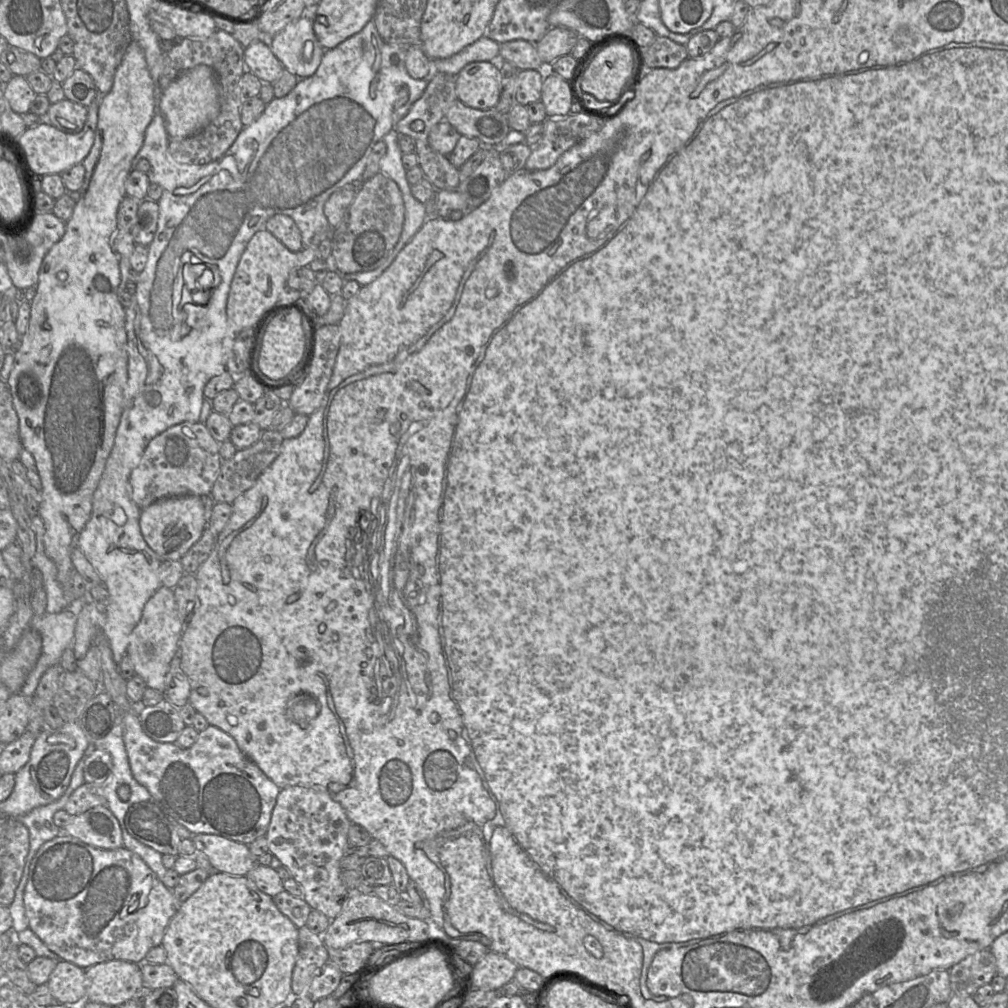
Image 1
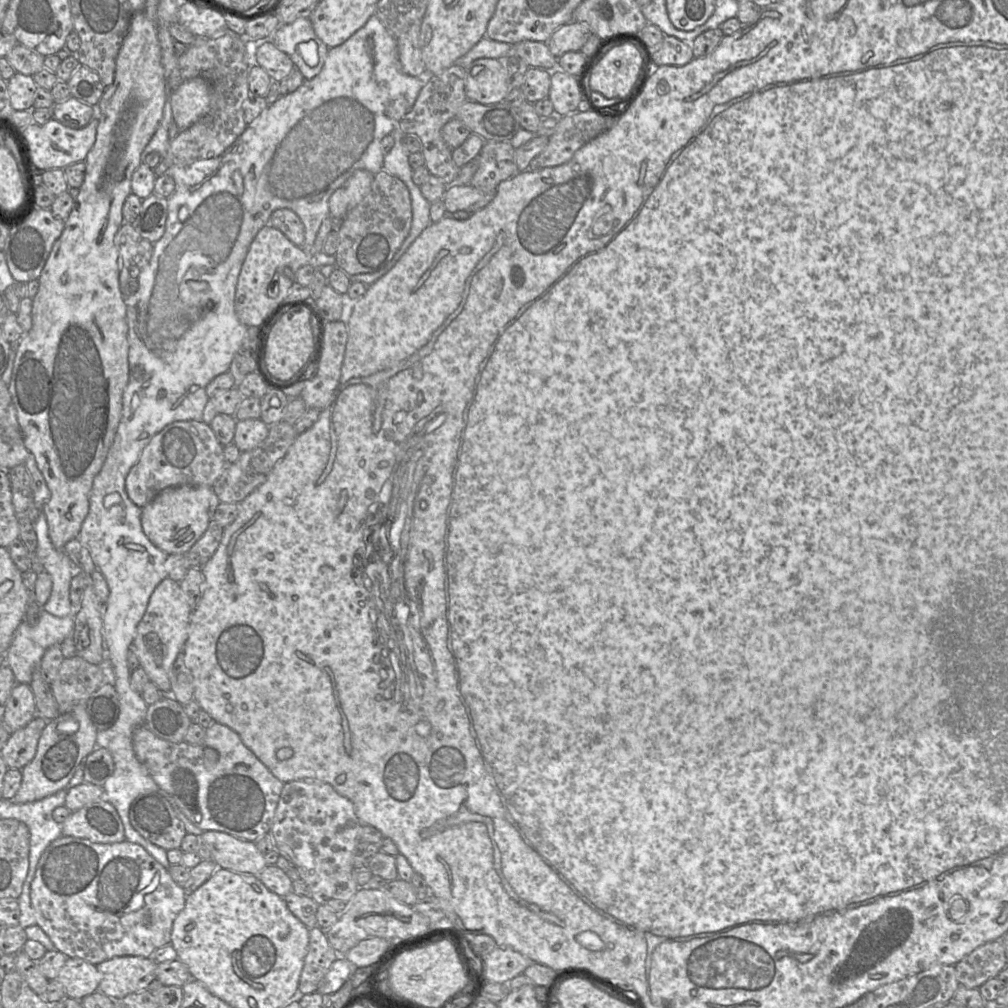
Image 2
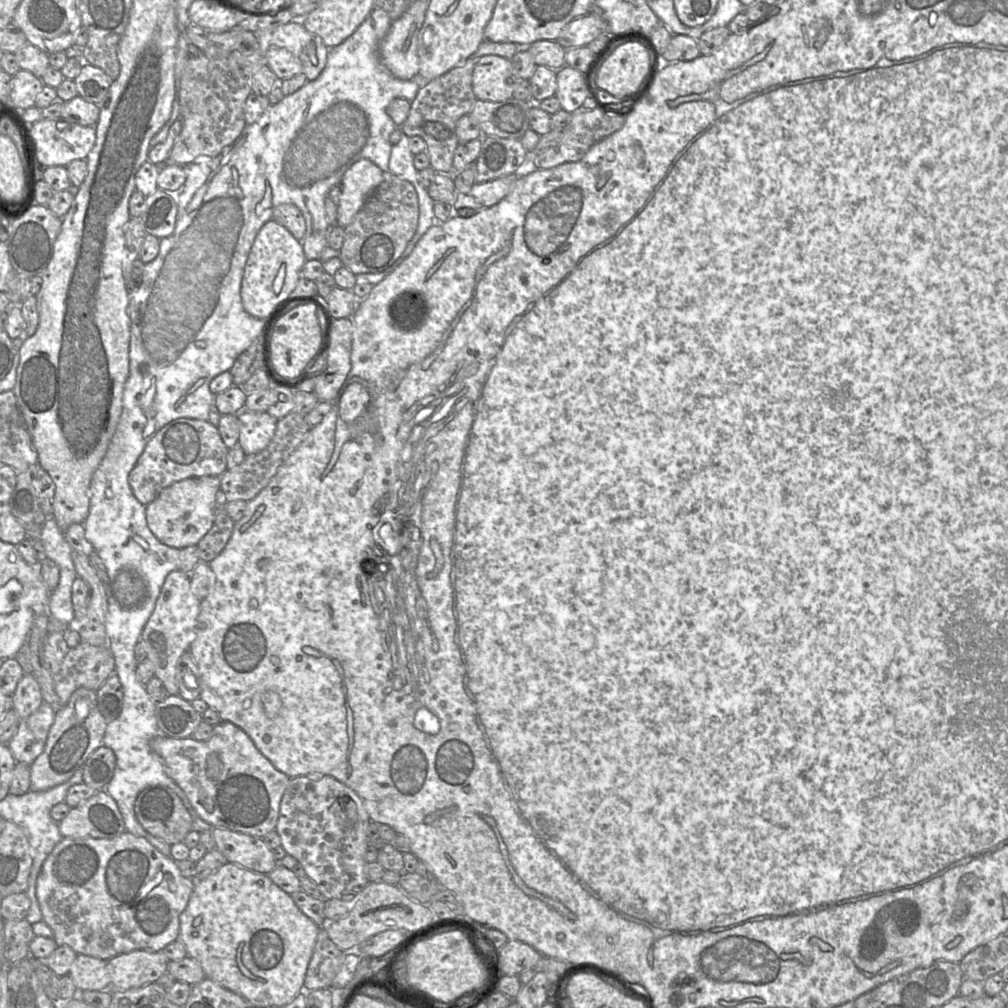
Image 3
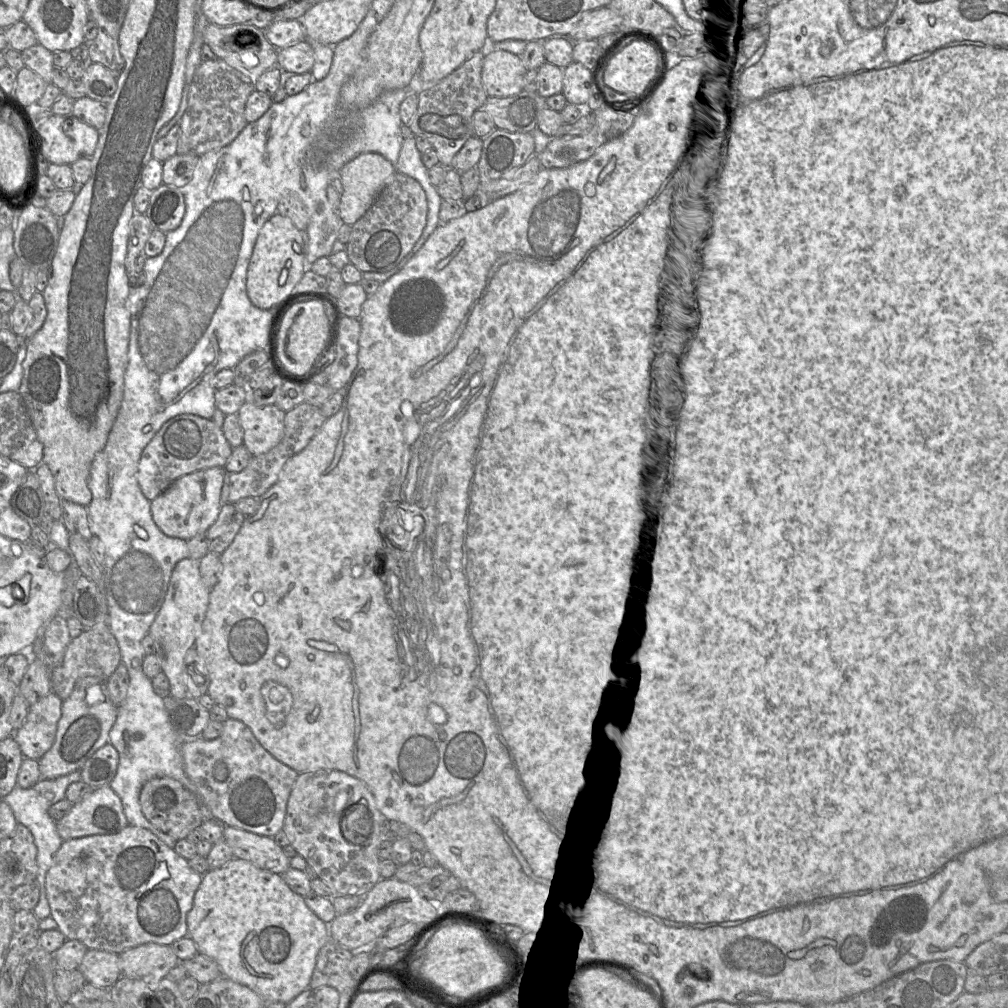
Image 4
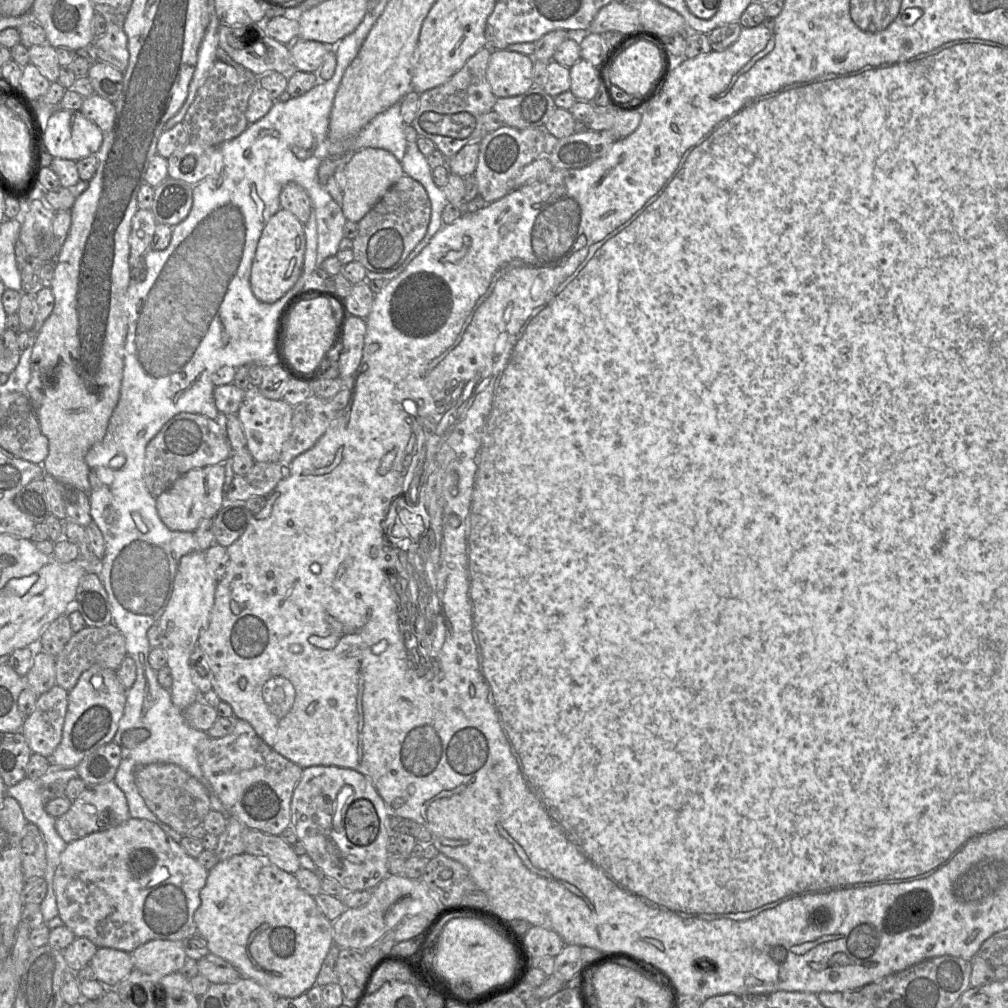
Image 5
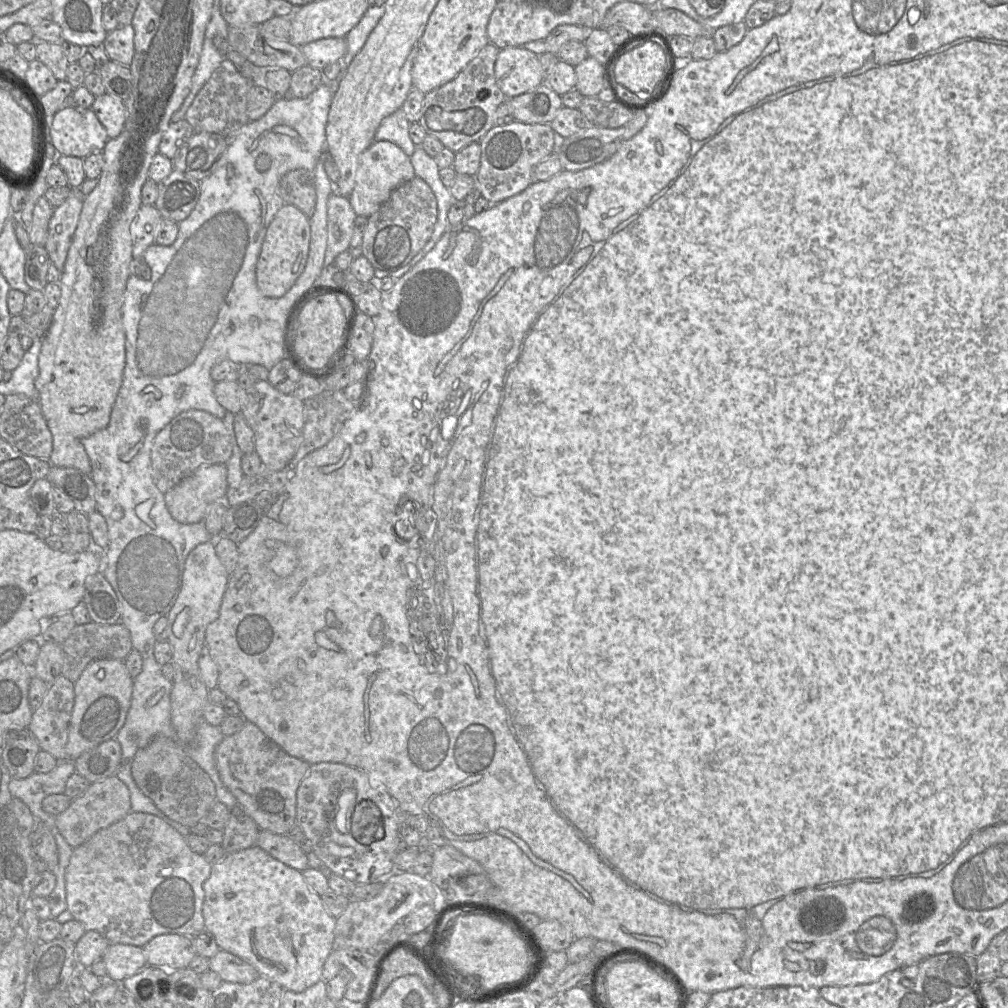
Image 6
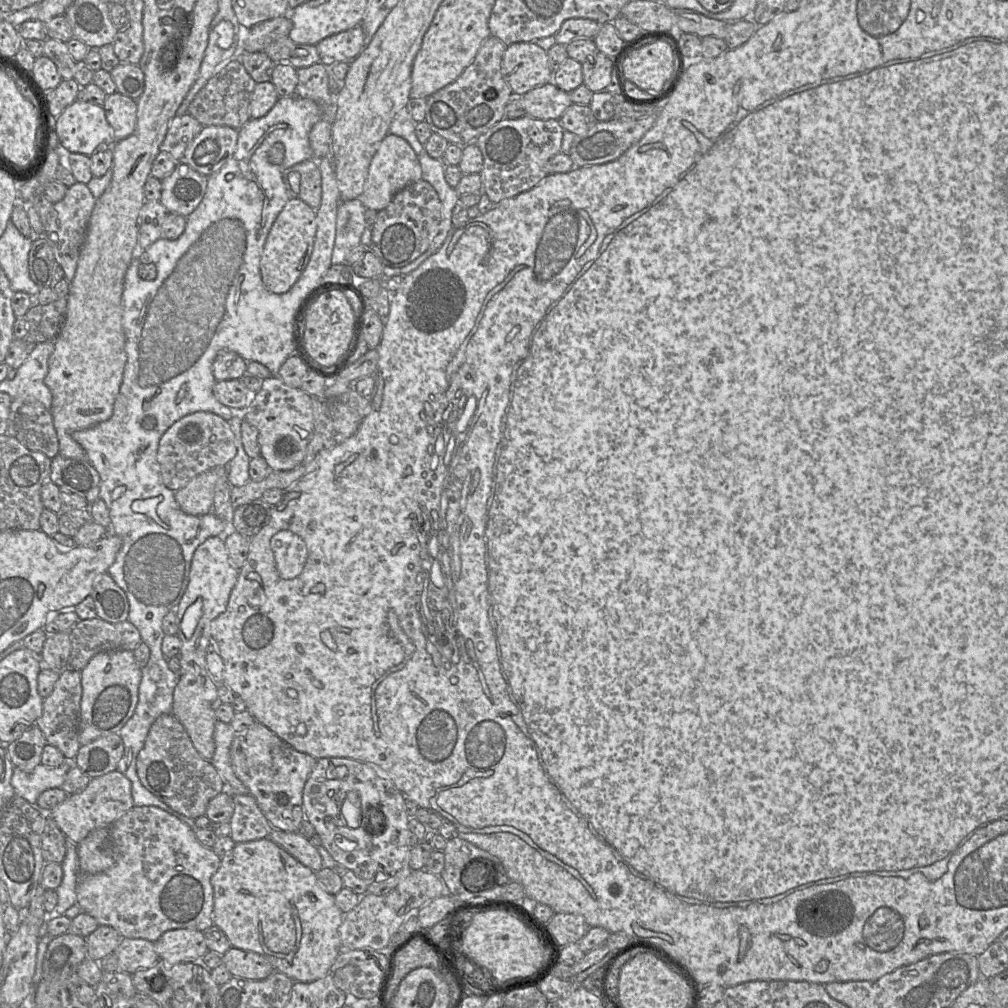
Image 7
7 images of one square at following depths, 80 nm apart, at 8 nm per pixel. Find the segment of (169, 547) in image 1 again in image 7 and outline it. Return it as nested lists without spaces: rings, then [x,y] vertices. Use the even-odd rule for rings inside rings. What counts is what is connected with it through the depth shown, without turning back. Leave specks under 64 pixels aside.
[[[227,467],[212,468],[175,491],[175,500],[184,513],[193,516],[205,515],[212,510],[217,487],[226,481],[228,481]]]

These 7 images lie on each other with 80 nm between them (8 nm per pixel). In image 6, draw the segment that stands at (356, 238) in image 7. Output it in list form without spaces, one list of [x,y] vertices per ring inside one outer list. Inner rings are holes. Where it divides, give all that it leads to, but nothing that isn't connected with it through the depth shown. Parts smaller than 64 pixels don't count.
[[[332,193],[327,204],[327,246],[324,266],[334,265],[336,257],[349,249],[355,218],[356,214],[348,197]]]

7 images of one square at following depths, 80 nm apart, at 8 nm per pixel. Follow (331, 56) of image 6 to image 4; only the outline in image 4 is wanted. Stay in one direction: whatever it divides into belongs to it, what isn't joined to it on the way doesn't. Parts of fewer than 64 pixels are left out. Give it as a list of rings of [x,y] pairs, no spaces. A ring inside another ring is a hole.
[[[301,40],[278,50],[278,67],[285,75],[309,73],[314,65],[314,51],[310,43]]]

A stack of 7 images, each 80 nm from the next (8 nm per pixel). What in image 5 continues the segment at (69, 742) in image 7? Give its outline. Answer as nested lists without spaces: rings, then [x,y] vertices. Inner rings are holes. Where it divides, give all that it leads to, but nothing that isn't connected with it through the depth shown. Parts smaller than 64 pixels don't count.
[[[58,685],[38,696],[34,711],[21,728],[32,753],[52,755],[62,738],[67,706],[68,692]]]

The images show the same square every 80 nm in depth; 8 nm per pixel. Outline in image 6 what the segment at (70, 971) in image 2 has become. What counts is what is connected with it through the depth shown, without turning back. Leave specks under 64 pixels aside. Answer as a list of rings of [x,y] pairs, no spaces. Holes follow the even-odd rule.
[[[110,944],[101,958],[106,966],[107,980],[121,982],[147,966],[142,947],[129,944]]]

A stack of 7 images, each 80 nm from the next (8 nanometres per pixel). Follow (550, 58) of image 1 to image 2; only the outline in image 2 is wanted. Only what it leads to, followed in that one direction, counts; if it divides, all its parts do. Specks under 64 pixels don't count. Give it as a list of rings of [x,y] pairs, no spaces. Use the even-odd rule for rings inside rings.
[[[571,21],[559,27],[546,42],[557,58],[570,51],[580,51],[592,34],[587,23]]]

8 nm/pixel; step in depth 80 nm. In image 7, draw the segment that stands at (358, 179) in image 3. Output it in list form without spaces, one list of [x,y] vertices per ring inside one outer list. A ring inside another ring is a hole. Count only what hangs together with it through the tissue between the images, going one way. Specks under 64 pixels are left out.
[[[387,134],[370,163],[364,190],[358,199],[366,209],[381,211],[399,191],[421,179],[422,170],[415,151],[403,138]]]

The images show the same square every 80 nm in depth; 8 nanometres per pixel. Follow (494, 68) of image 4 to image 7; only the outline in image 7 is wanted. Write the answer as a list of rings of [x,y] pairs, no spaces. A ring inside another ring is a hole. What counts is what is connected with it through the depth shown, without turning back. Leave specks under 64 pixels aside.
[[[535,42],[508,45],[502,58],[501,72],[514,96],[552,82],[553,71],[547,51]]]

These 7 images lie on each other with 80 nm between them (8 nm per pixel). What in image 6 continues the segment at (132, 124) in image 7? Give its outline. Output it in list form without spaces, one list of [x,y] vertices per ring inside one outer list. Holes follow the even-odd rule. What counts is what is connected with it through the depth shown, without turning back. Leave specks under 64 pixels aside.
[[[106,93],[95,98],[91,109],[106,129],[109,138],[120,135],[126,121],[126,107],[121,99]]]

